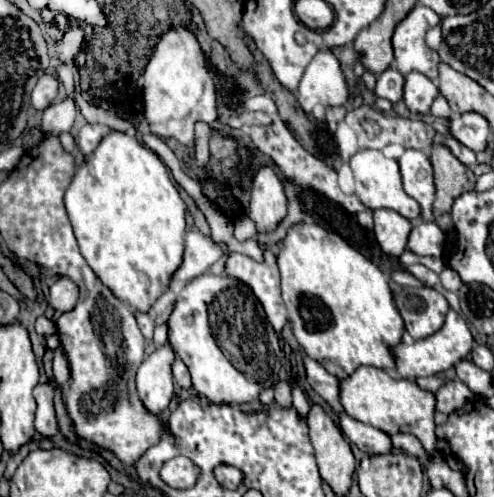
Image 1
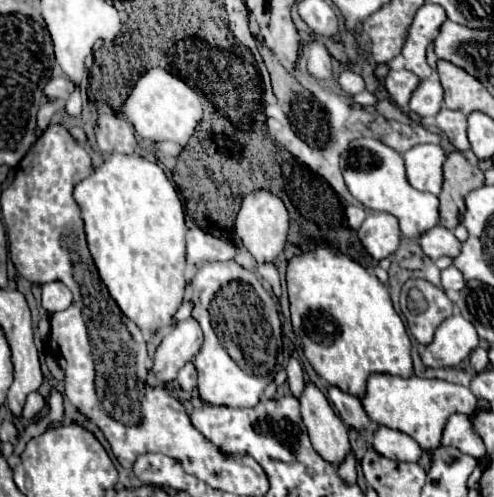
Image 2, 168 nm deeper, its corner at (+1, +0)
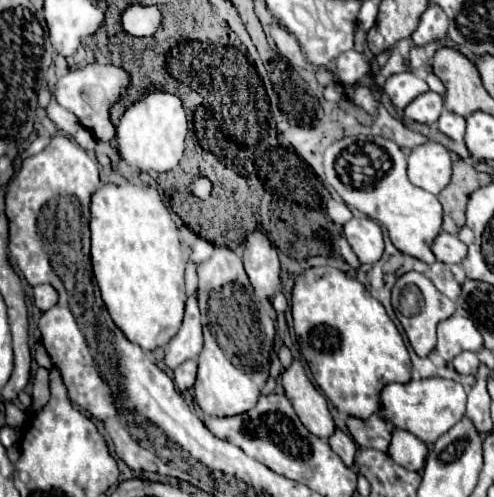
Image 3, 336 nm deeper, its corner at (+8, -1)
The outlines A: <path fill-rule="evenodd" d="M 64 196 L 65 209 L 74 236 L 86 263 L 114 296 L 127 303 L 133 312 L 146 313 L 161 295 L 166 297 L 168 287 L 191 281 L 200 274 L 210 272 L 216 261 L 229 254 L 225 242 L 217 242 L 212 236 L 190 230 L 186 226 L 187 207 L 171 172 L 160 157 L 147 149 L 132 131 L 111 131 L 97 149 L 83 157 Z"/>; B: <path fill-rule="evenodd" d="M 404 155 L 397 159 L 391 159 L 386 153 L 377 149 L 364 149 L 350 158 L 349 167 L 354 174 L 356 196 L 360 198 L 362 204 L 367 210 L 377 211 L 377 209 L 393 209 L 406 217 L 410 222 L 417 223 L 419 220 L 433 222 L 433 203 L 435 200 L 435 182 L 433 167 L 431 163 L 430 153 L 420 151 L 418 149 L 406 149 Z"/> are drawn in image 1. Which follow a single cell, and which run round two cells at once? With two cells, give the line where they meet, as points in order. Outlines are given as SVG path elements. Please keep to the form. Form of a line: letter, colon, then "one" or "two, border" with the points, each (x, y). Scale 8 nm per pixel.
A: two, border (188, 229), (184, 233), (184, 249), (181, 263), (171, 277), (173, 282)
B: two, border (397, 160), (402, 187), (419, 204), (421, 219)

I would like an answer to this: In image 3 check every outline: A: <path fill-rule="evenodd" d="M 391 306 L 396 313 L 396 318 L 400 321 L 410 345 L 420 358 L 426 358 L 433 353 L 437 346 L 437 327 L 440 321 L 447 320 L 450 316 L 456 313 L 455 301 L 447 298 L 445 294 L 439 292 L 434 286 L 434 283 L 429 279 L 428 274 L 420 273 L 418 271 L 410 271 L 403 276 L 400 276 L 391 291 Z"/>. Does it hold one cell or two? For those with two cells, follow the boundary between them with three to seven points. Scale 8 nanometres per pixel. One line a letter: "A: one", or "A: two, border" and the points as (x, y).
A: one

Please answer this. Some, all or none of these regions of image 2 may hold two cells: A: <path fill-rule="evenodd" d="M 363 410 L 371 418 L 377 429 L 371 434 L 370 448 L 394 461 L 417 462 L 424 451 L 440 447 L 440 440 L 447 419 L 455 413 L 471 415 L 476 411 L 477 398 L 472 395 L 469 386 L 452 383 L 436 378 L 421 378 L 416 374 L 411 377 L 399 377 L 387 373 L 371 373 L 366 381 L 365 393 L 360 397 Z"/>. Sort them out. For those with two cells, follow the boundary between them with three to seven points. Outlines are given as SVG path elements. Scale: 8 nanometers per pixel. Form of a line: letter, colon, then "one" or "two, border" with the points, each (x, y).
A: two, border (378, 426), (382, 424), (408, 434), (424, 450)

